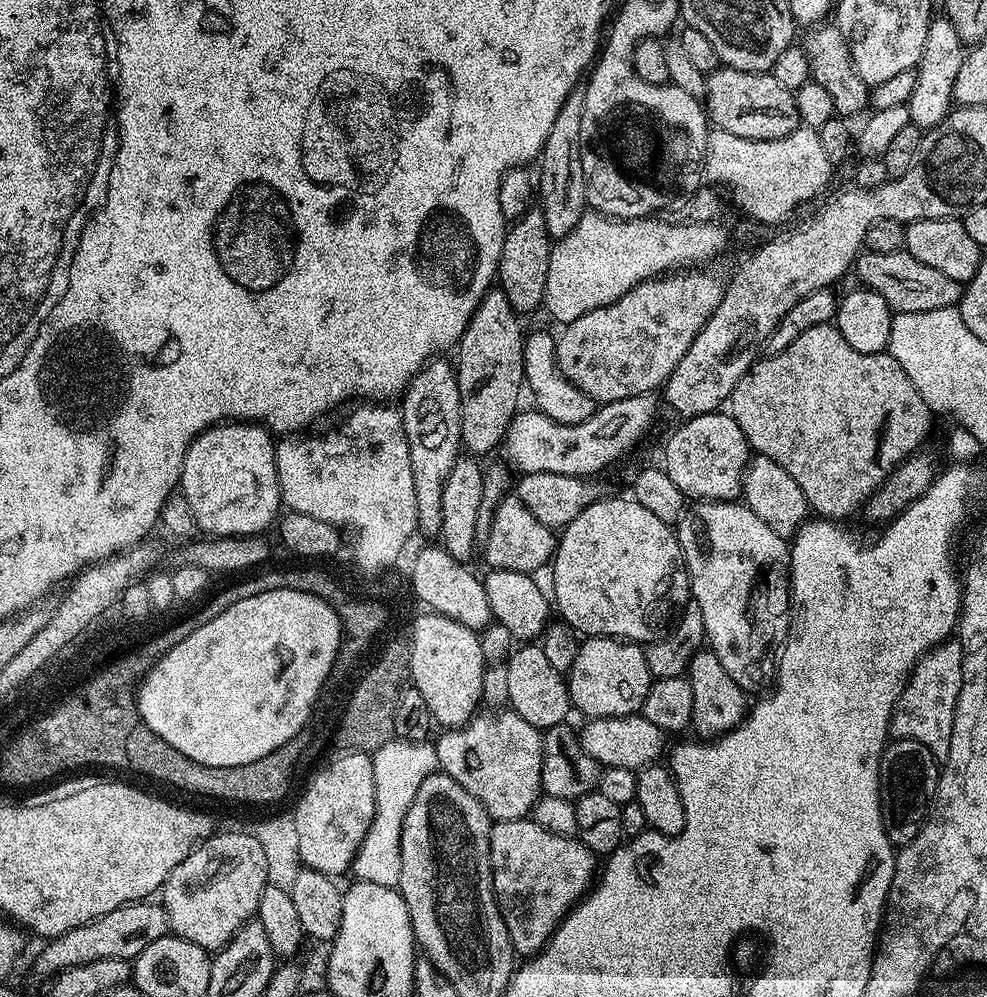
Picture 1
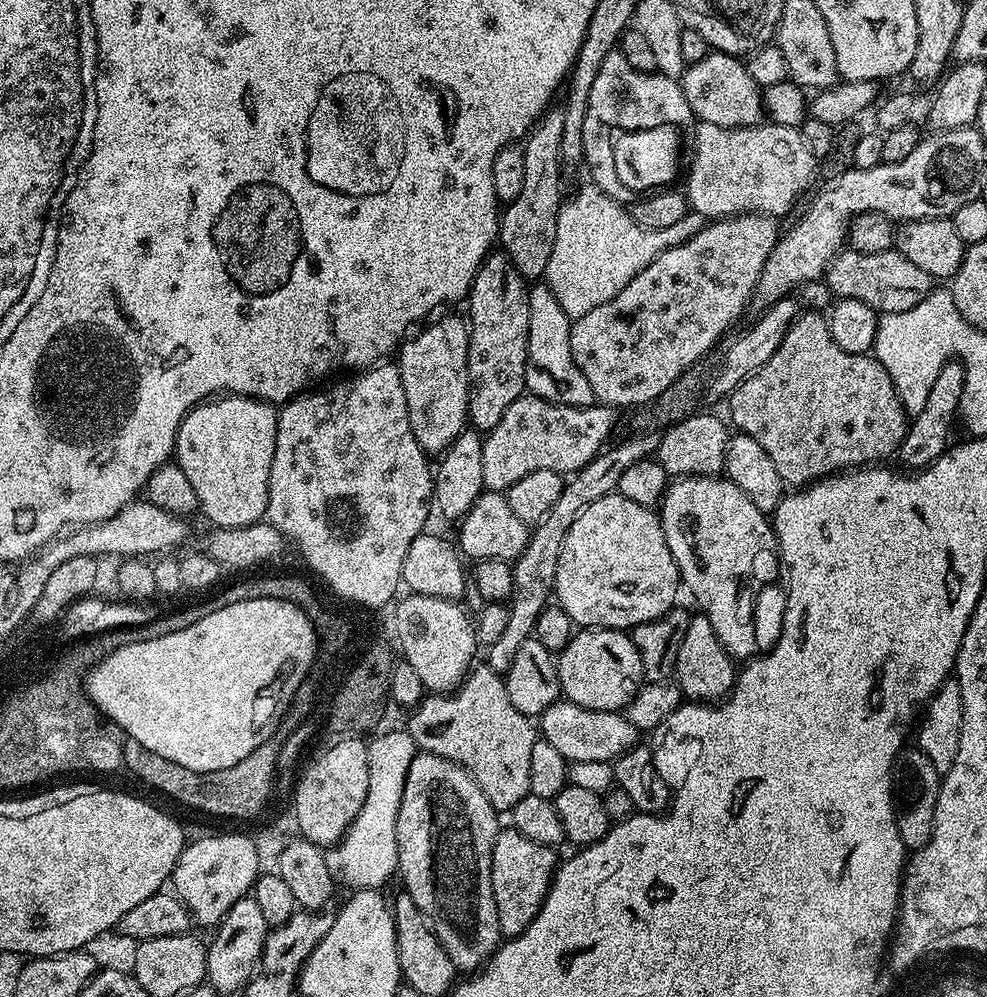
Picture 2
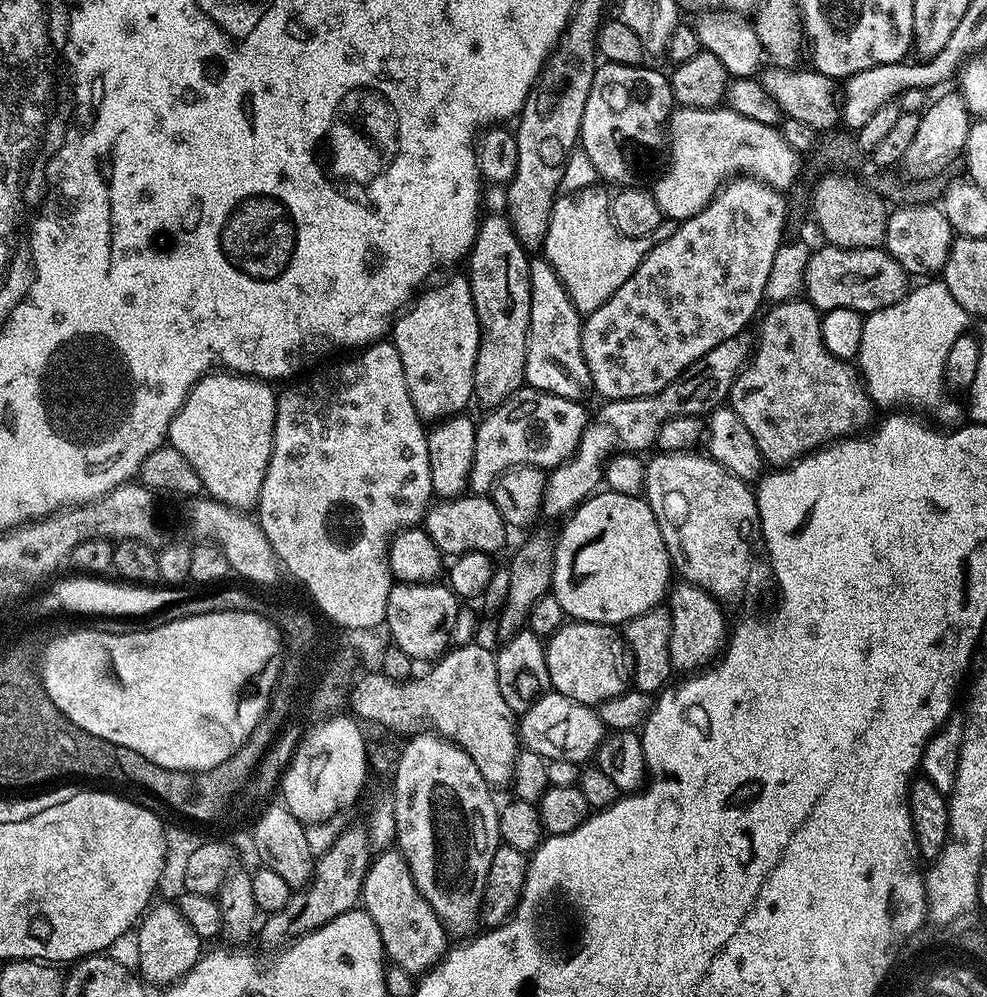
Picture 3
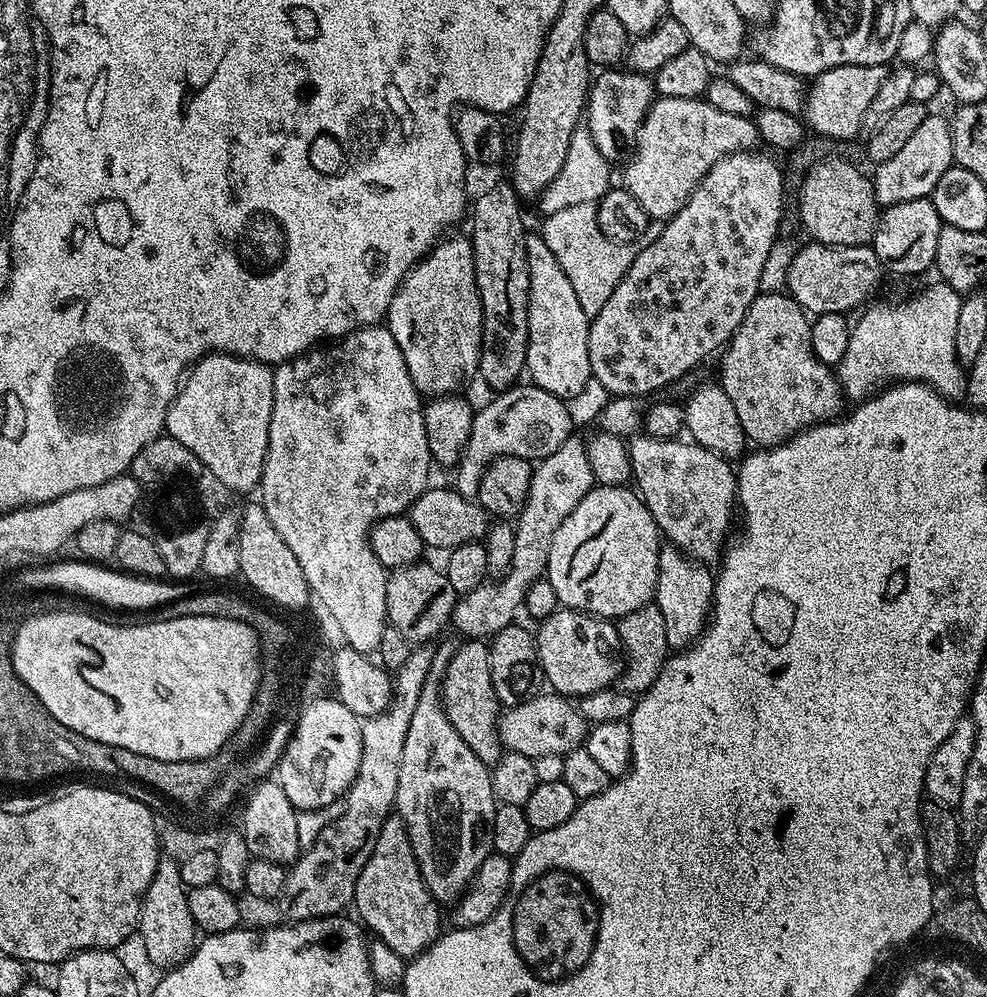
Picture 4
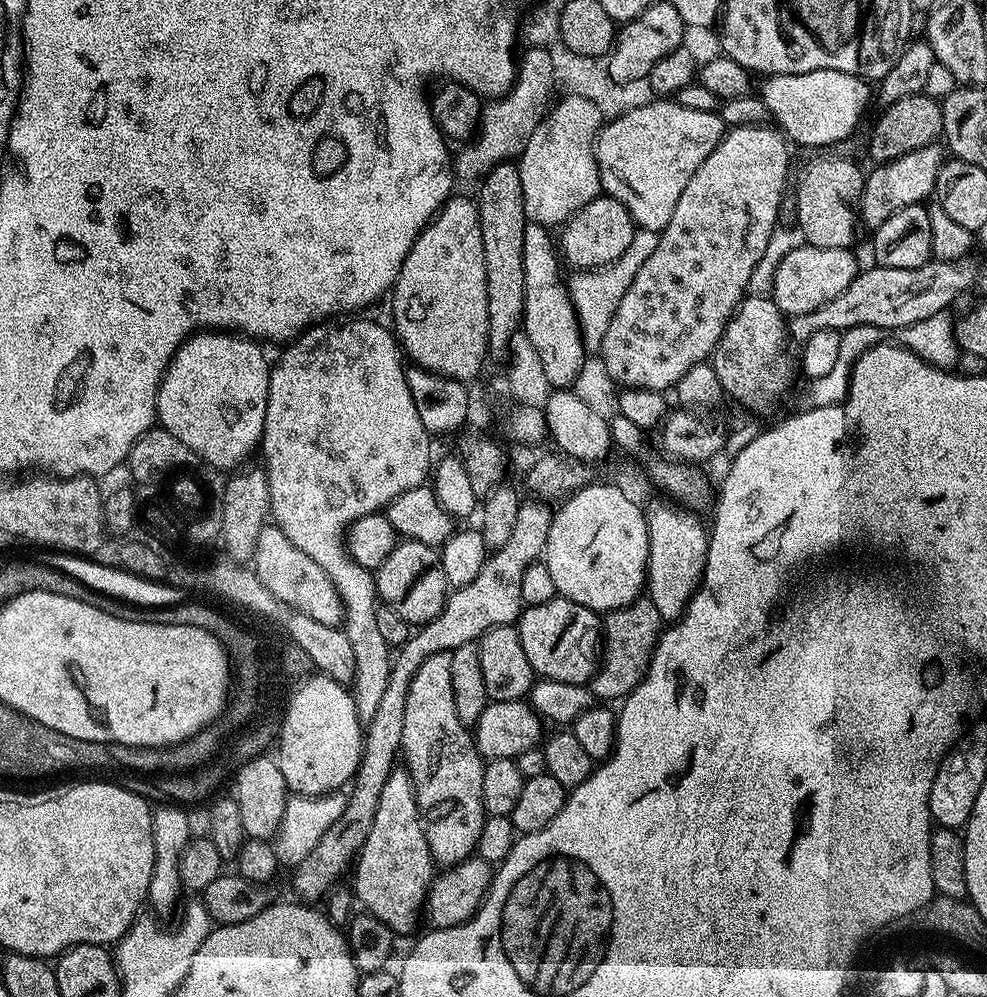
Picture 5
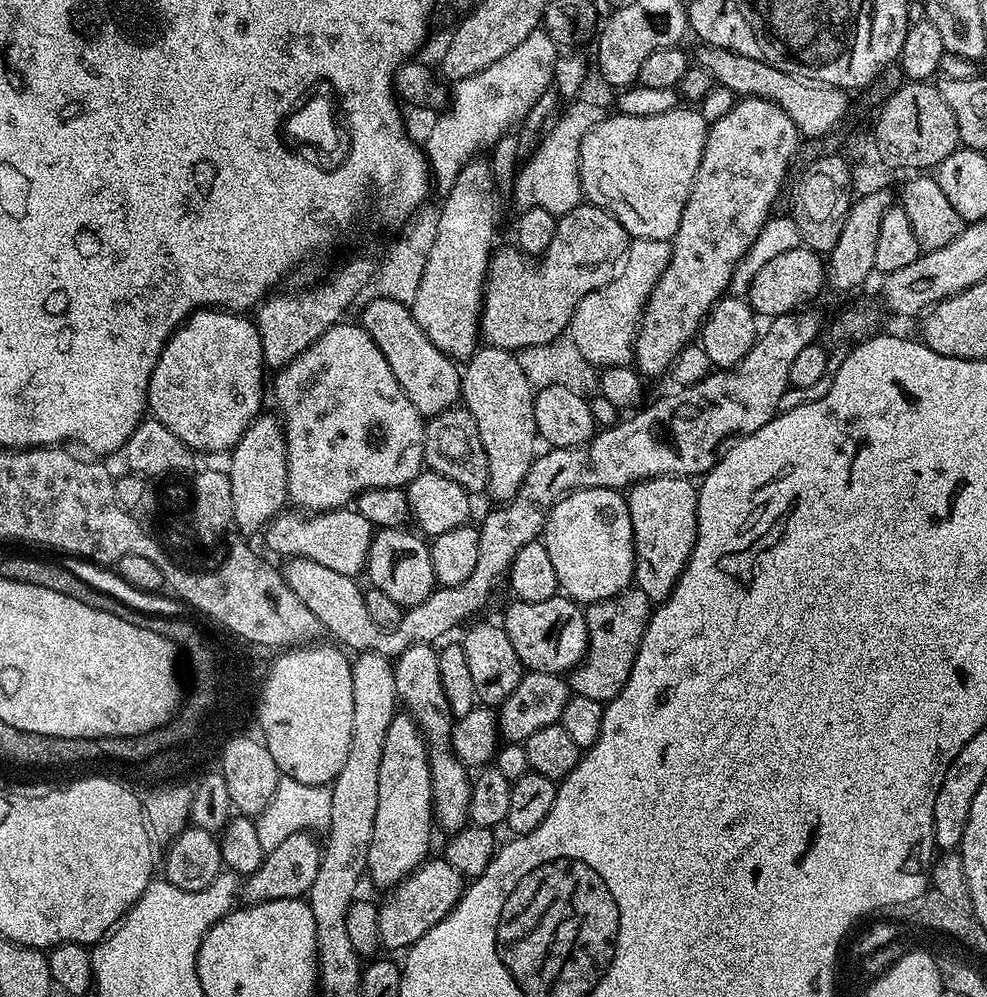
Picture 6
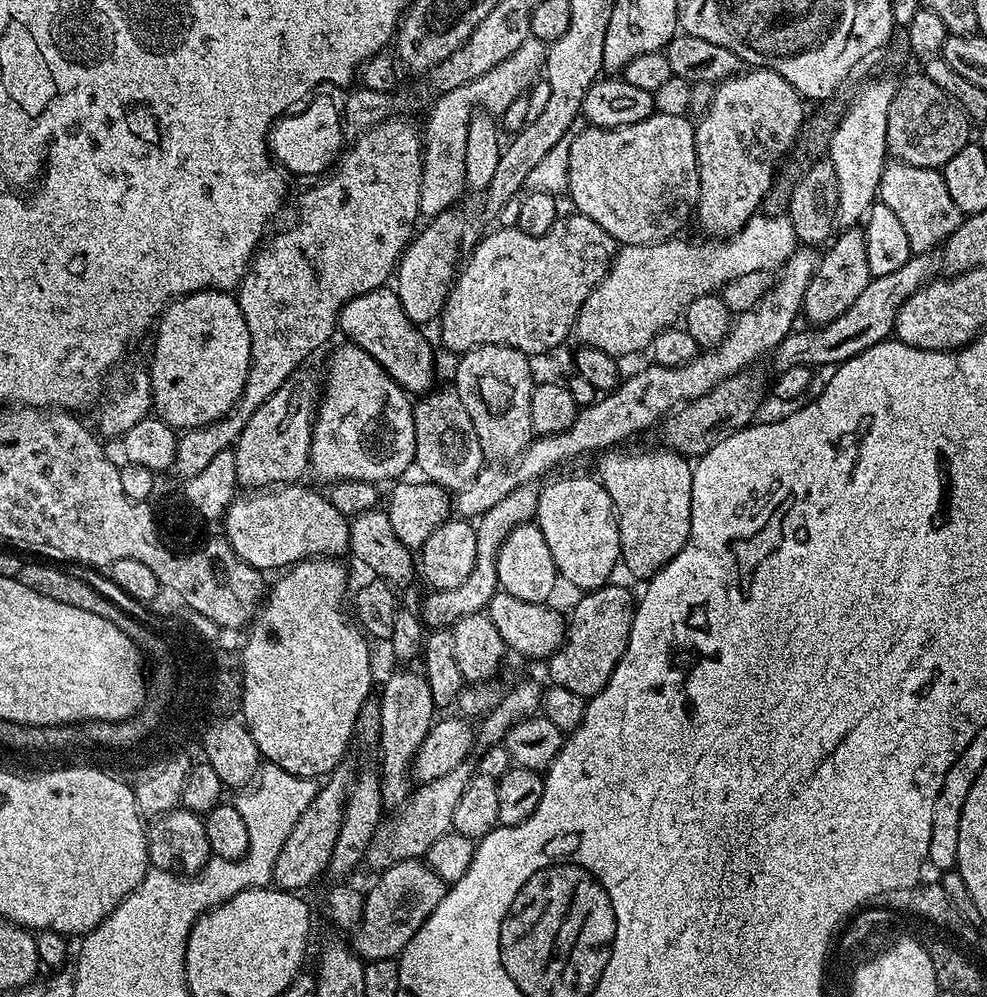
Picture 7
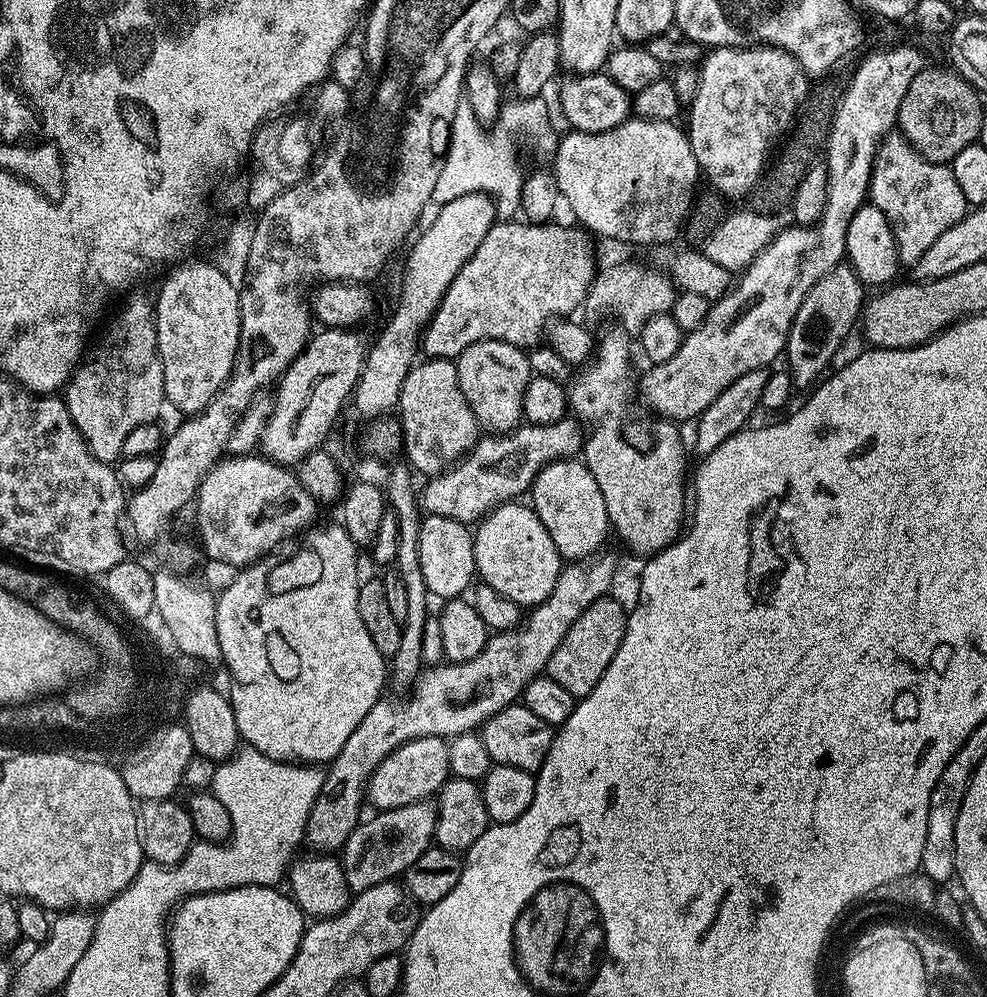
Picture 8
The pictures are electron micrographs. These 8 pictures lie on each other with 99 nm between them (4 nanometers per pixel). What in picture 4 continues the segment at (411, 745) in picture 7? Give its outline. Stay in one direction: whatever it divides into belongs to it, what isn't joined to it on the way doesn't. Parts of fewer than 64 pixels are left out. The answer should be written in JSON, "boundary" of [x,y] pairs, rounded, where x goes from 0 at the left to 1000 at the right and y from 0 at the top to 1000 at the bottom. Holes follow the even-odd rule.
{"boundary":[[[395,820],[389,825],[383,841],[379,845],[377,856],[371,865],[371,869],[367,869],[367,877],[363,877],[361,902],[359,904],[360,911],[362,915],[360,918],[367,924],[368,930],[380,942],[391,945],[391,949],[395,949],[395,953],[399,953],[399,957],[410,961],[416,961],[422,959],[426,955],[431,955],[447,938],[447,908],[434,896],[434,890],[430,887],[428,877],[424,873],[424,865],[417,856],[413,830],[403,820]]]}

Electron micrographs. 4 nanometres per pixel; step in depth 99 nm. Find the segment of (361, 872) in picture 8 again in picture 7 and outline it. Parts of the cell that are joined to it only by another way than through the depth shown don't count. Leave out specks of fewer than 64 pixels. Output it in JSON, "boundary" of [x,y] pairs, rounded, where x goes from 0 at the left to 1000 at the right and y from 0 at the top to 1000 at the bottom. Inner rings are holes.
{"boundary":[[[477,761],[470,762],[457,774],[442,780],[442,782],[429,784],[422,787],[416,797],[396,817],[397,820],[388,821],[381,830],[379,841],[372,851],[370,866],[372,870],[386,875],[403,864],[427,862],[434,856],[436,849],[448,839],[459,831],[461,809],[468,800],[472,788],[478,783],[480,766]]]}

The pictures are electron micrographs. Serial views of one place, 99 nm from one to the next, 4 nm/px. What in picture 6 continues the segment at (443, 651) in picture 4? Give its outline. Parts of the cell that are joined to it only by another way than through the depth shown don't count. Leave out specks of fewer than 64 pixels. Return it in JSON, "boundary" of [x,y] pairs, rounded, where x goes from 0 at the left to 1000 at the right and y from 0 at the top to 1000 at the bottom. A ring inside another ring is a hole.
{"boundary":[[[420,646],[400,659],[399,684],[401,697],[411,709],[412,717],[421,723],[434,747],[434,767],[438,773],[438,805],[440,822],[451,830],[451,836],[466,834],[475,825],[474,805],[478,796],[478,782],[475,771],[456,752],[460,719],[448,692],[448,676],[444,670],[445,653],[438,646]]]}

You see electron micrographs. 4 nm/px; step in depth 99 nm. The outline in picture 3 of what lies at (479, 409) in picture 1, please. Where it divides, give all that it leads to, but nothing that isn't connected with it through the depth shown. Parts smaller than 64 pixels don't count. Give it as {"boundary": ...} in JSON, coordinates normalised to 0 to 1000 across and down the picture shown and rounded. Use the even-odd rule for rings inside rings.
{"boundary":[[[512,216],[494,217],[487,220],[481,243],[475,253],[472,266],[474,286],[480,299],[480,311],[486,324],[486,346],[484,359],[480,363],[480,401],[484,406],[491,405],[491,410],[503,409],[517,395],[532,388],[533,347],[535,346],[535,328],[537,327],[537,259],[524,241],[519,225]]]}

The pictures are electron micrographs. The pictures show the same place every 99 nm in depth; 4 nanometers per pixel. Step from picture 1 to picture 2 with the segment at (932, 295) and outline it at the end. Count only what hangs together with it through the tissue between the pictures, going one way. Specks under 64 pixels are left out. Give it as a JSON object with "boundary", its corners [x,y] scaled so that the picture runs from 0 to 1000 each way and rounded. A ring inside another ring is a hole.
{"boundary":[[[852,251],[839,266],[838,281],[844,298],[852,301],[872,301],[889,315],[922,311],[930,307],[930,303],[934,303],[934,299],[938,299],[946,291],[946,279],[938,275],[938,271],[926,267],[922,259],[907,251],[894,255],[872,255],[872,253]]]}

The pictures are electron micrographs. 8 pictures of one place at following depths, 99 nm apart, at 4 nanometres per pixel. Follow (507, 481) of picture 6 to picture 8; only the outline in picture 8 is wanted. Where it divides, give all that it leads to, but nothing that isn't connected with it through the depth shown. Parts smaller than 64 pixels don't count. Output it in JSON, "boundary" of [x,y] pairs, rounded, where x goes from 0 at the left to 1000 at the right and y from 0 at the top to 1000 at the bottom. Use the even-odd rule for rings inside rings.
{"boundary":[[[490,341],[473,347],[472,351],[468,351],[466,357],[461,358],[464,387],[476,407],[476,411],[480,411],[480,419],[486,424],[486,428],[491,434],[510,435],[527,428],[531,415],[529,399],[536,381],[540,378],[535,356],[536,354],[532,350],[518,346],[517,343]]]}

